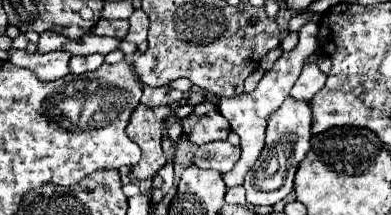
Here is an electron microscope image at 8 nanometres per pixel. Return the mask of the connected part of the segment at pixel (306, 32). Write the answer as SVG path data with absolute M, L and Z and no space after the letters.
M307 22L301 30L299 30L299 44L291 50L291 52L283 52L283 56L273 64L273 68L269 72L265 72L265 76L259 80L257 88L253 92L243 92L241 96L233 96L233 98L223 98L223 96L215 96L217 98L217 108L219 112L229 120L231 130L235 134L239 134L241 138L241 158L237 160L237 164L233 166L233 170L223 174L223 180L227 186L239 186L243 184L245 174L249 172L249 168L255 164L255 160L259 158L263 144L265 144L265 126L267 126L267 116L269 112L273 112L273 108L277 108L277 104L281 104L281 100L285 100L285 96L289 96L295 80L301 74L301 68L305 64L305 60L317 50L319 46L319 26L315 22Z

